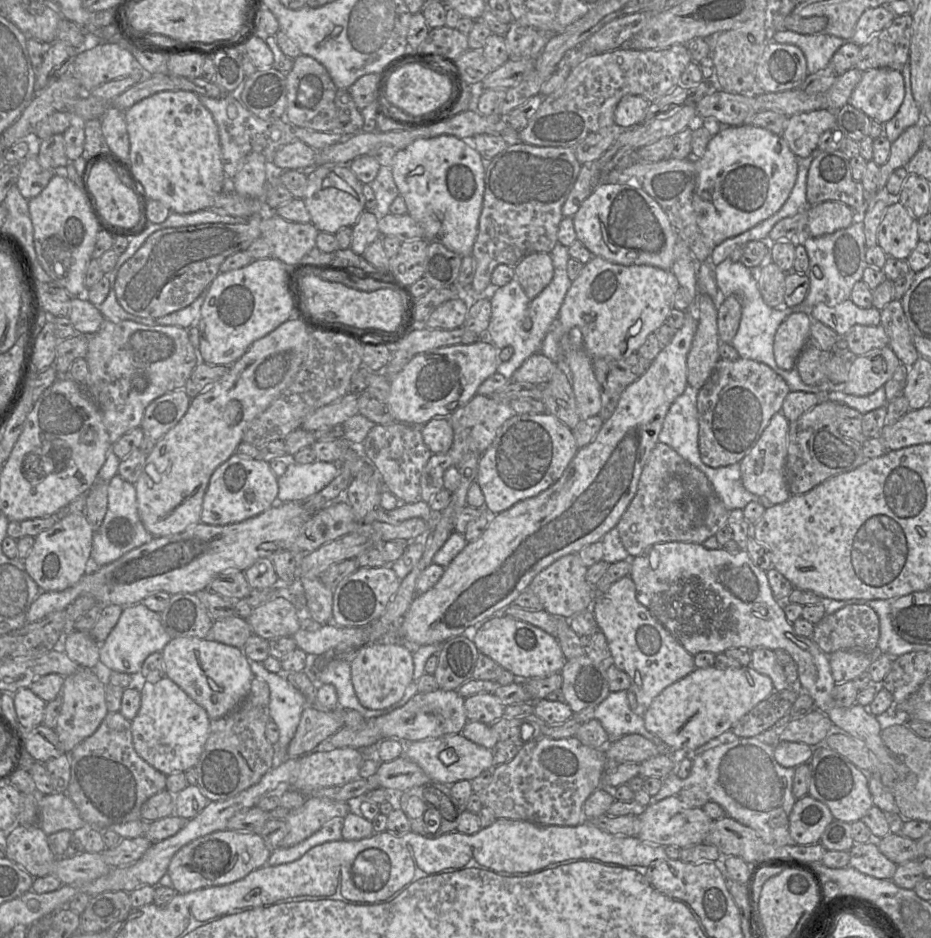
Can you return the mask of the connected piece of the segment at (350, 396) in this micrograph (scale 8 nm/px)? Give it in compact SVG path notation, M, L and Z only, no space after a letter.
M347 393L338 400L316 409L304 419L301 428L315 432L322 426L343 424L348 418L359 413L359 396L360 394Z

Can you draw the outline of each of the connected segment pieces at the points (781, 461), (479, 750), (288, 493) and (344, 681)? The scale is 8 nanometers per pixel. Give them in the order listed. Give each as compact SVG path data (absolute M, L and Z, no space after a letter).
M776 413L755 446L739 462L744 488L752 494L766 497L773 505L784 503L791 496L786 482L788 430L789 420L783 413Z
M461 733L407 743L404 756L416 763L430 778L430 782L445 785L452 785L462 780L471 781L485 770L494 768L492 749L470 741Z
M288 459L285 473L278 477L277 501L305 501L327 486L339 472L338 463L317 460L300 464Z
M332 657L320 667L313 670L313 678L317 684L331 684L336 688L338 706L343 709L358 711L364 718L376 718L387 715L403 707L418 691L417 681L412 681L400 701L386 709L373 710L363 707L354 690L351 679L350 659Z

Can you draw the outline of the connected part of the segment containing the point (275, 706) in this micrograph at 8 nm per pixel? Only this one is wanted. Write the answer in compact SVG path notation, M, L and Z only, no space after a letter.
M250 661L250 668L254 677L263 679L269 686L269 715L280 732L279 740L274 745L277 764L287 757L288 745L296 732L307 701L282 673L272 673L264 667L263 663L256 661Z

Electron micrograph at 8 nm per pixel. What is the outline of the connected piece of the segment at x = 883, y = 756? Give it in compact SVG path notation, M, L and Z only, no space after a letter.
M678 541L663 542L645 548L639 555L632 557L630 559L630 562L631 571L629 576L633 580L636 587L637 601L643 606L645 606L651 613L651 615L656 618L692 656L700 652L712 652L716 655L719 653L724 653L724 651L729 648L746 648L750 651L756 648L767 648L771 650L787 651L792 656L794 662L797 665L798 687L800 688L801 692L805 692L809 696L811 696L814 700L816 709L826 714L835 726L841 728L845 733L863 742L866 747L877 757L877 759L881 763L880 780L883 785L890 789L895 781L901 781L905 779L905 777L908 775L908 767L904 763L899 761L895 756L893 756L882 741L881 732L884 728L884 721L881 720L882 717L875 717L868 711L866 707L863 707L858 703L855 703L850 707L839 707L836 705L836 702L832 698L832 690L834 689L836 682L833 679L831 673L829 655L824 653L811 638L798 635L794 631L793 626L791 625L791 623L788 622L786 618L785 612L783 610L783 603L777 602L773 596L766 572L754 565L747 550L741 550L737 554L731 554L723 548L717 550L707 549L702 544Z

